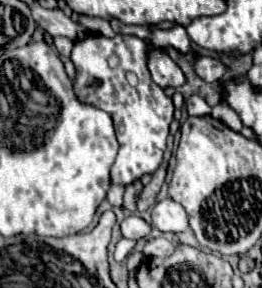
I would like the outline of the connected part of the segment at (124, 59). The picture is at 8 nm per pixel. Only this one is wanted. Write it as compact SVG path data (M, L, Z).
M87 33L83 41L75 41L71 61L77 71L73 85L77 99L107 111L115 125L119 153L111 167L111 183L129 185L145 173L155 173L163 159L169 125L173 121L173 101L151 81L145 39L135 35L115 35L109 39L99 33Z

